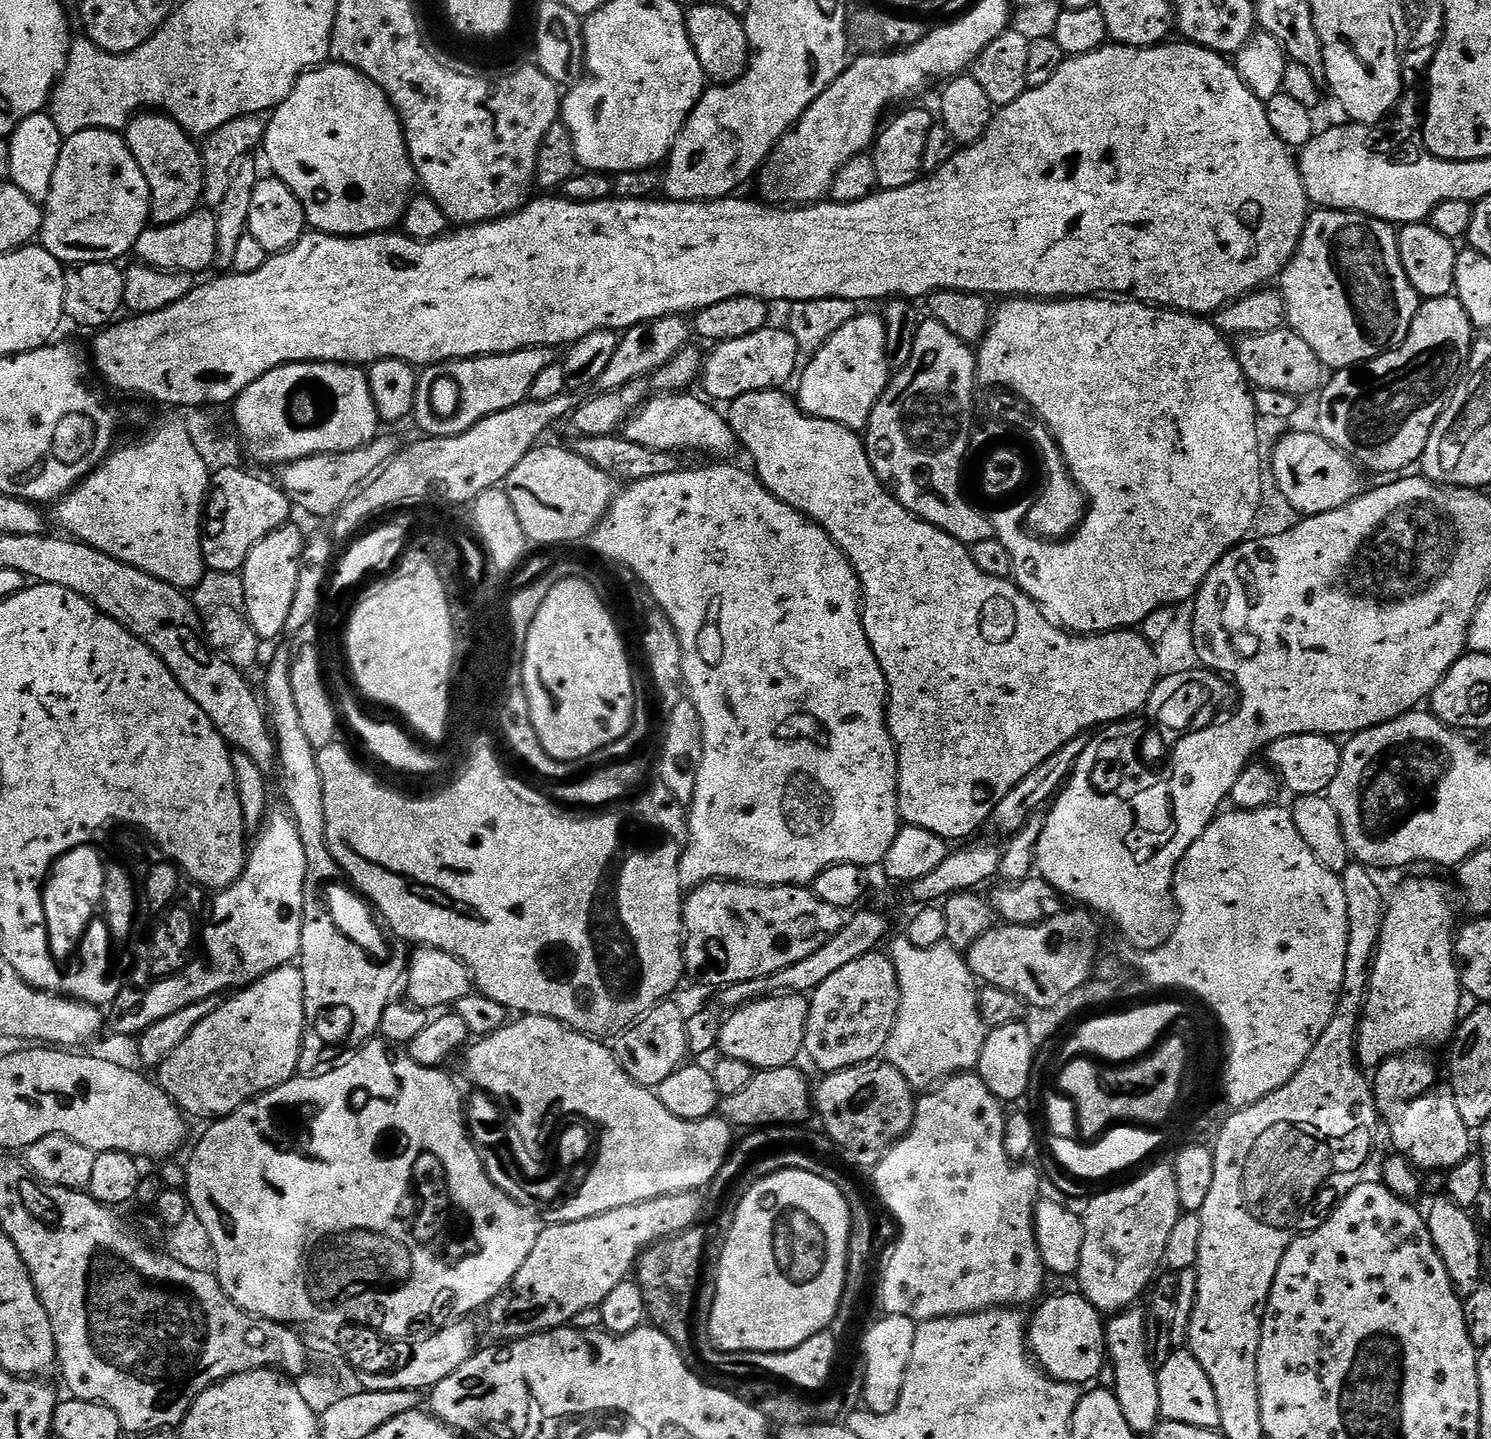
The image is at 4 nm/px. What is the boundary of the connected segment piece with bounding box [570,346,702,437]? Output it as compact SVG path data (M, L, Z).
M686 346L682 350L678 350L678 354L674 354L670 358L670 362L666 362L666 366L662 366L656 372L652 373L650 383L647 379L635 380L619 388L618 390L610 390L609 392L596 392L592 394L589 400L581 399L577 403L576 408L572 411L570 423L572 423L573 433L579 436L610 436L621 431L622 426L628 420L633 412L642 407L645 400L649 399L653 393L661 392L682 392L691 389L693 385L700 379L700 370L702 367L702 352L693 346Z

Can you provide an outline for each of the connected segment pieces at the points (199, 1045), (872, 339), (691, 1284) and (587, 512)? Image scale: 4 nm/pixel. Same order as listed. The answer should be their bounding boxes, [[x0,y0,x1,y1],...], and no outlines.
[[158,966,304,1118],[794,315,890,433],[634,1226,704,1350],[503,446,617,544]]

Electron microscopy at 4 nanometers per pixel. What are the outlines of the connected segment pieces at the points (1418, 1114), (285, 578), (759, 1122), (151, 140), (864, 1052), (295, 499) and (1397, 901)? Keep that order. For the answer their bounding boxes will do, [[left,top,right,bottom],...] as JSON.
[[1392,1087,1474,1174],[242,523,306,642],[719,1067,810,1130],[122,110,204,225],[804,950,900,1073],[279,435,398,517],[1356,880,1462,1070]]

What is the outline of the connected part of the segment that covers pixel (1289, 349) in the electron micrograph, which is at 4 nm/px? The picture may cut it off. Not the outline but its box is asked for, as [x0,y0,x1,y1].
[1234,330,1321,398]

